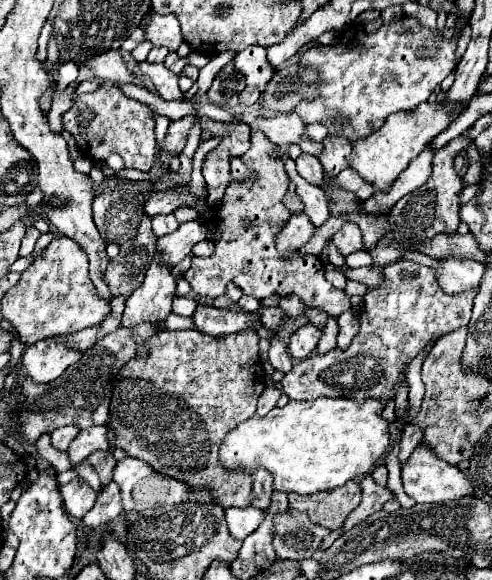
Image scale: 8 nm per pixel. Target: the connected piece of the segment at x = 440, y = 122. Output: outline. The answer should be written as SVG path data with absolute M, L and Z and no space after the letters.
M424 101L414 111L398 111L398 113L388 115L386 123L376 133L354 143L352 155L350 155L350 167L354 167L362 179L372 183L376 191L388 189L392 185L392 181L408 167L410 159L420 155L420 151L424 151L424 147L438 133L442 133L452 121L456 121L464 109L466 107L462 103Z

